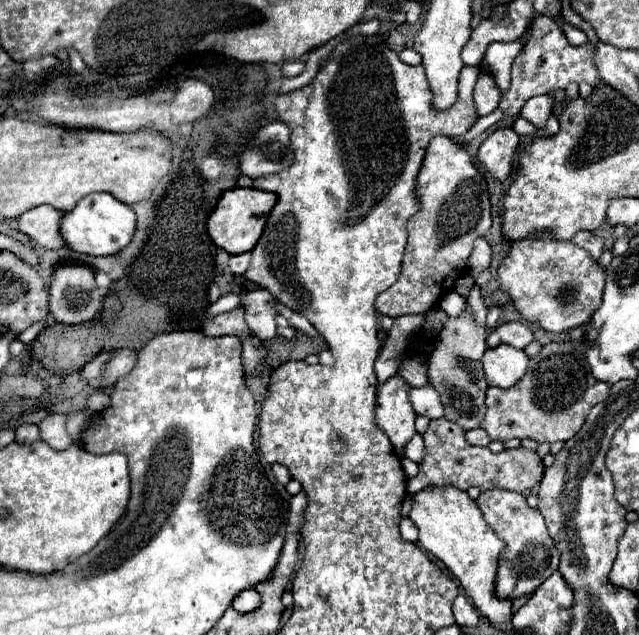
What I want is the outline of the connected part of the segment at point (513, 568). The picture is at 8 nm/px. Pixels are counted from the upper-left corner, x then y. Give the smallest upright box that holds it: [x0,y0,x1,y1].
[476,488,558,598]

